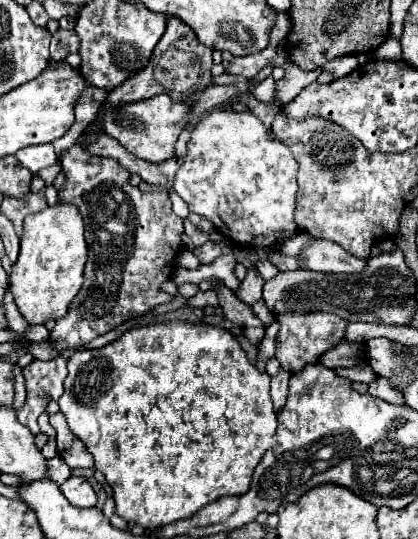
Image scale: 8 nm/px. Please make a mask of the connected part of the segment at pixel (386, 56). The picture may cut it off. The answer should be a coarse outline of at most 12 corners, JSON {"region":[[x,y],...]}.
{"region":[[387,38],[377,50],[377,60],[401,60],[401,44]]}

